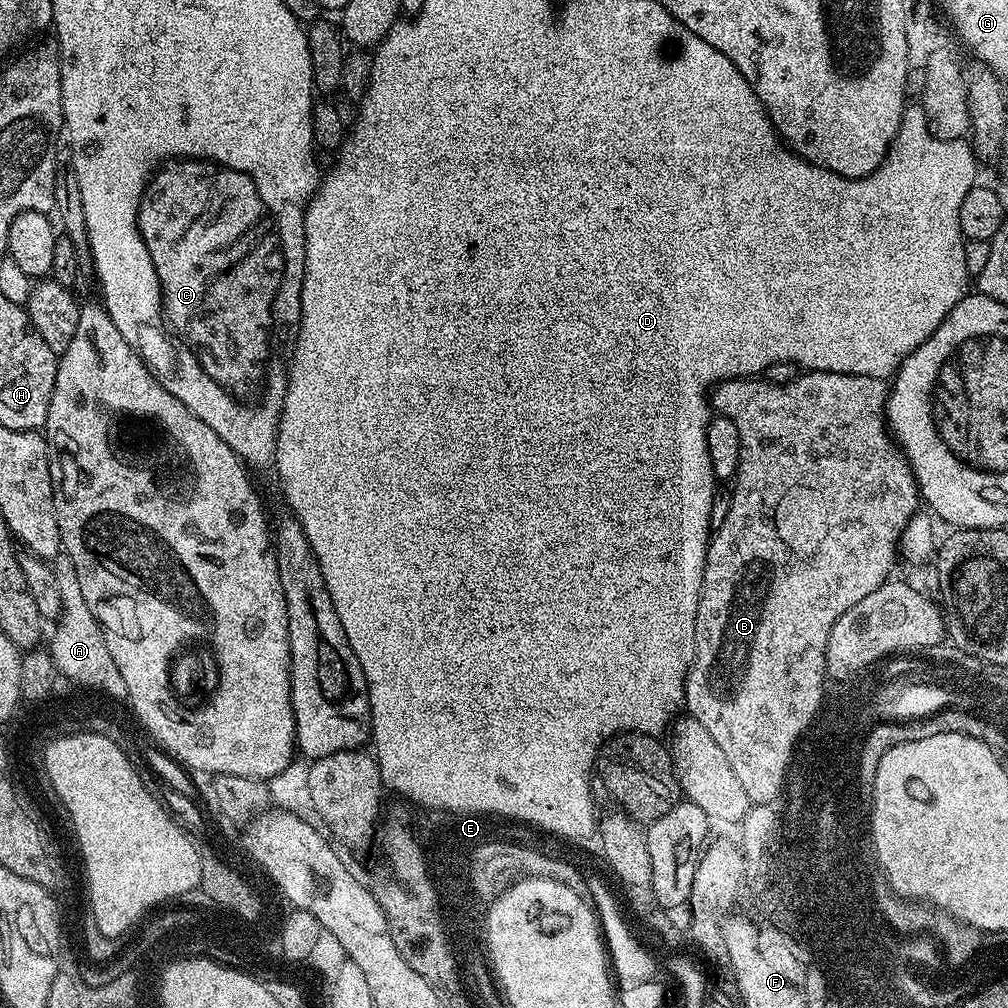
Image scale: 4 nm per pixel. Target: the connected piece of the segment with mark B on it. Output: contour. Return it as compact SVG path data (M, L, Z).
M808 370L800 375L804 376L794 377L789 384L767 384L764 378L721 380L710 392L711 411L724 416L730 422L734 422L734 426L737 427L738 438L740 439L740 464L737 466L734 483L731 485L732 501L730 502L730 511L728 511L726 518L722 521L722 526L718 526L711 533L708 542L708 553L706 554L704 573L702 574L702 590L698 598L698 614L696 615L696 625L694 626L694 658L692 659L691 666L688 667L688 677L684 683L684 702L687 715L694 717L698 722L702 722L702 726L706 726L706 731L710 734L710 738L714 738L714 742L718 742L722 754L726 754L726 759L729 760L730 766L738 778L738 782L742 782L742 790L746 790L746 793L751 793L752 796L756 797L756 800L765 800L765 797L770 797L776 792L777 784L780 783L781 773L784 771L785 760L788 759L789 748L792 747L792 740L796 739L796 736L792 736L792 732L800 732L801 728L804 728L804 724L808 723L809 717L812 716L817 700L826 698L826 690L824 690L824 684L826 685L826 673L824 670L826 666L826 642L830 638L830 630L834 630L834 622L838 622L838 618L842 618L842 614L846 614L846 610L850 610L850 606L854 606L854 602L862 602L862 598L866 598L866 594L874 594L874 590L878 590L878 586L888 583L893 575L892 567L895 566L896 560L898 561L898 549L902 534L906 530L910 518L922 504L920 488L916 484L912 467L908 465L907 458L900 451L888 427L886 409L890 391L889 385L881 377L863 376L862 374L838 374L837 372L814 372Z

